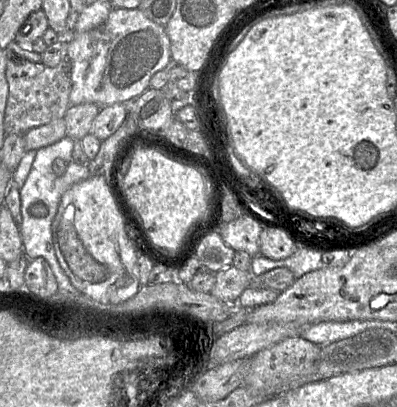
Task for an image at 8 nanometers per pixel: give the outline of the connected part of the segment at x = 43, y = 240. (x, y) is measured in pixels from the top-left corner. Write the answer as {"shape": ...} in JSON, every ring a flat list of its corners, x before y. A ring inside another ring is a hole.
{"shape":[[65,136,56,143,37,150,31,171,20,189,22,214,20,234,23,241,23,253,29,260,42,257,48,262,57,281,58,291,79,294,79,290,73,286,58,262,52,239,52,222,58,211,62,195,74,184,91,176,88,166,79,165,72,161,73,146,74,140],[57,158,68,162,67,169,61,176,56,176,52,171,52,163]]}

